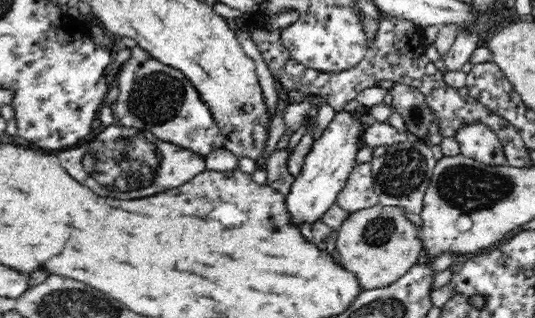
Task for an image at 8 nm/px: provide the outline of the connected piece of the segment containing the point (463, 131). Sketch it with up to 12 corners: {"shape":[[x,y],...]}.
{"shape":[[464,123],[453,138],[462,156],[506,163],[500,139],[485,123]]}

